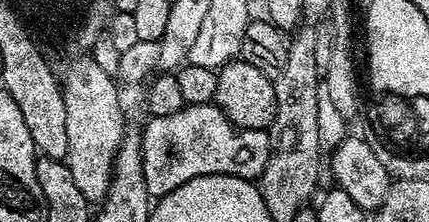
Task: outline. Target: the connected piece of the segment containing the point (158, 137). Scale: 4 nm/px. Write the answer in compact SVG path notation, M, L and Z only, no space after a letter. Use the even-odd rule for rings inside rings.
M212 103L186 105L170 117L152 117L142 127L142 169L149 196L159 197L178 189L186 181L203 175L233 175L259 180L268 160L267 130L235 127Z

